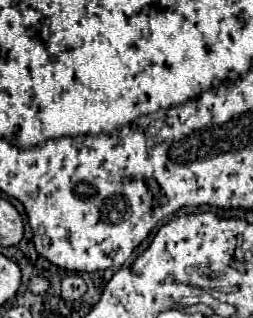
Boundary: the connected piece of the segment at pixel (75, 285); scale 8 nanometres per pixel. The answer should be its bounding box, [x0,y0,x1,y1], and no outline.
[62,275,86,301]

